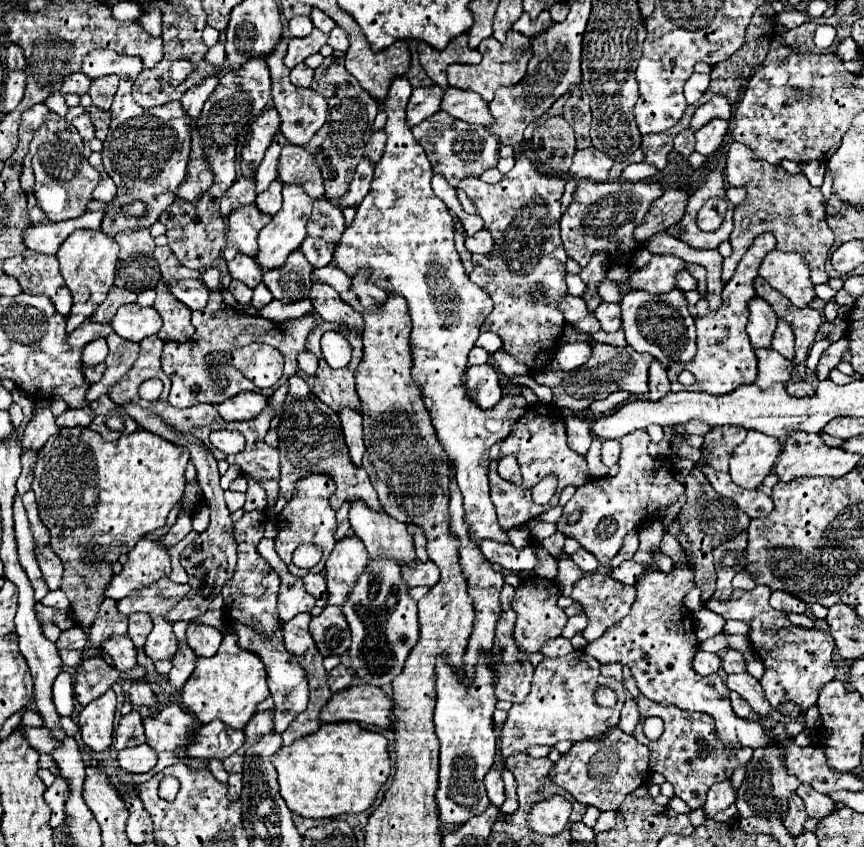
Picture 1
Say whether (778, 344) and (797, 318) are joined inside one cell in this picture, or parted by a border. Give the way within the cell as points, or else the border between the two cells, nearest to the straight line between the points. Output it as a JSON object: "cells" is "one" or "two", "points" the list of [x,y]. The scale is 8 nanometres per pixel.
{"cells":"two","points":[[778,319],[784,319],[787,323],[789,323],[794,333],[795,359],[793,359],[792,362]]}

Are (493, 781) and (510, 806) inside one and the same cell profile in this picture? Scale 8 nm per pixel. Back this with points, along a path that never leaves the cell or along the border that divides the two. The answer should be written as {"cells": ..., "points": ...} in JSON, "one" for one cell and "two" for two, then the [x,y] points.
{"cells":"two","points":[[499,807],[503,804],[503,801],[505,800],[502,771]]}

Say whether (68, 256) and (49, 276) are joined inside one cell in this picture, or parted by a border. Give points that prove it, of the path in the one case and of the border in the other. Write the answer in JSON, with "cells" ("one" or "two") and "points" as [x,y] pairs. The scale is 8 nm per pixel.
{"cells":"two","points":[[57,256],[61,275],[69,288],[70,296],[72,296],[72,309],[66,318]]}

